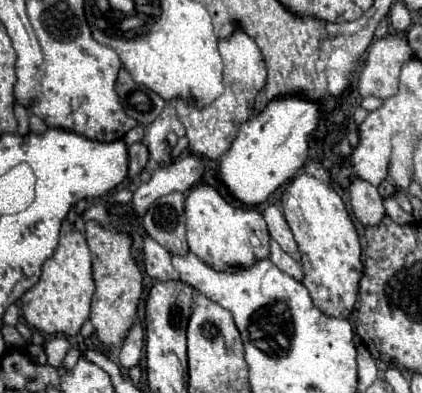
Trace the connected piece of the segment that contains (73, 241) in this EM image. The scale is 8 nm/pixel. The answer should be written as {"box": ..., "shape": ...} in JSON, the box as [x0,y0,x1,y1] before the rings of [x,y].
{"box":[22,220,94,336],"shape":[[[68,220],[62,222],[60,228],[60,244],[54,250],[52,258],[48,258],[42,266],[42,276],[36,286],[32,286],[22,298],[22,312],[28,326],[46,332],[58,334],[64,332],[66,336],[74,336],[80,332],[84,320],[90,314],[90,300],[94,294],[94,280],[92,280],[92,254],[86,246],[86,238],[82,232],[74,228]]]}

